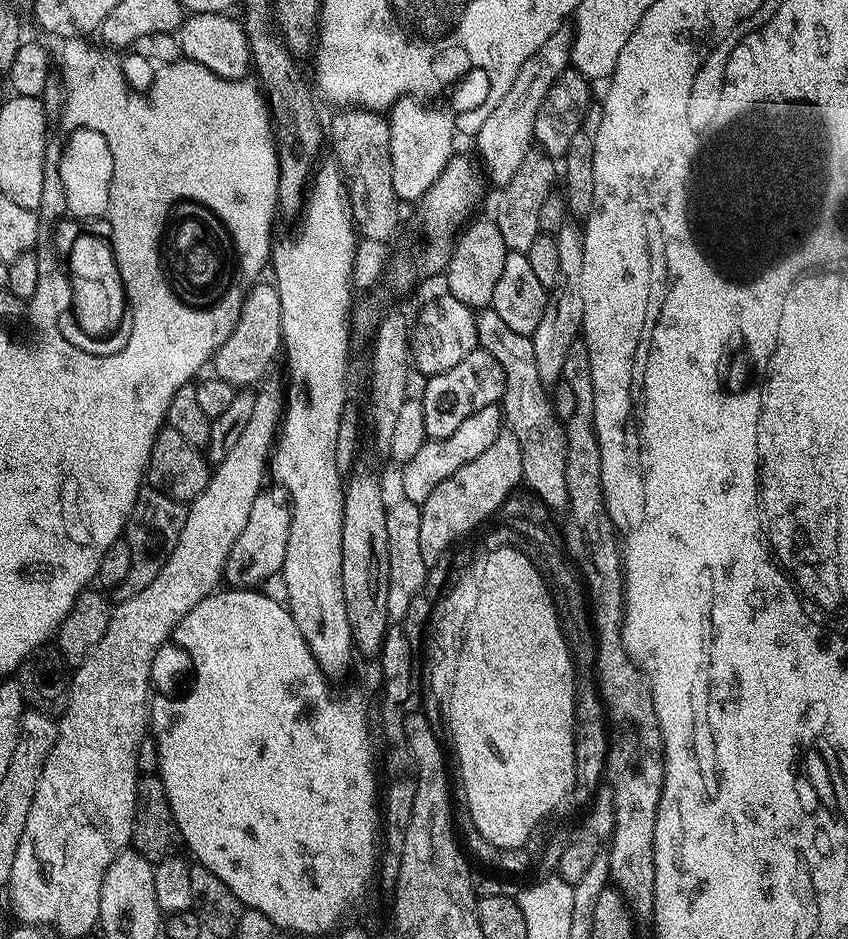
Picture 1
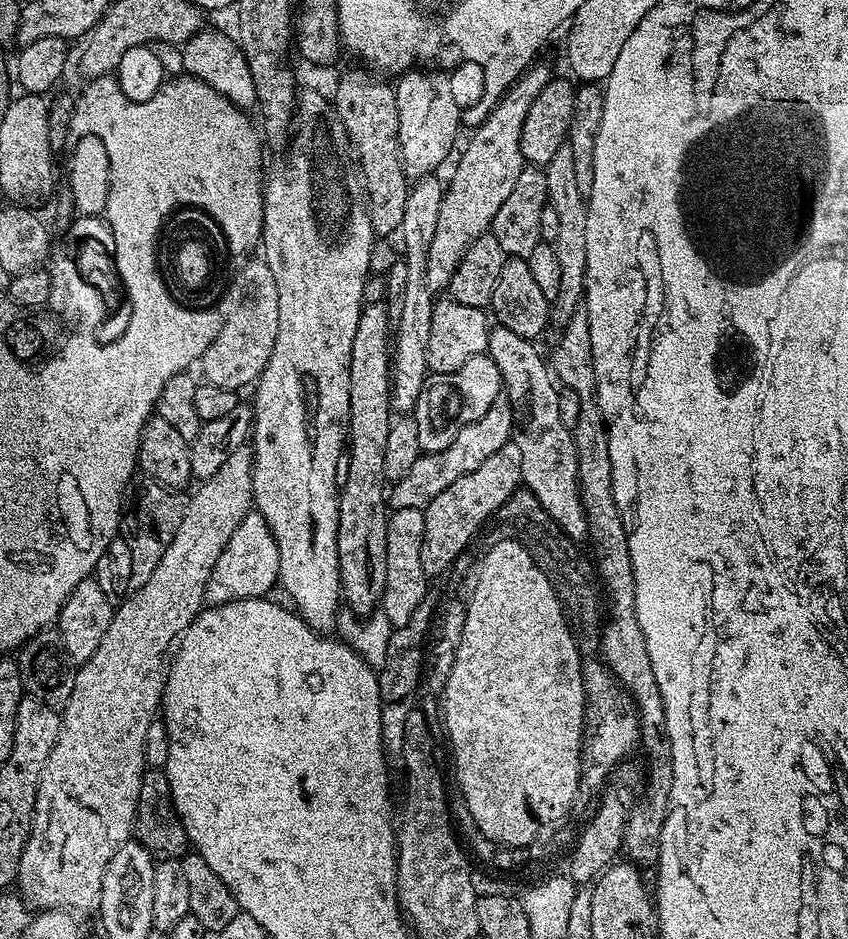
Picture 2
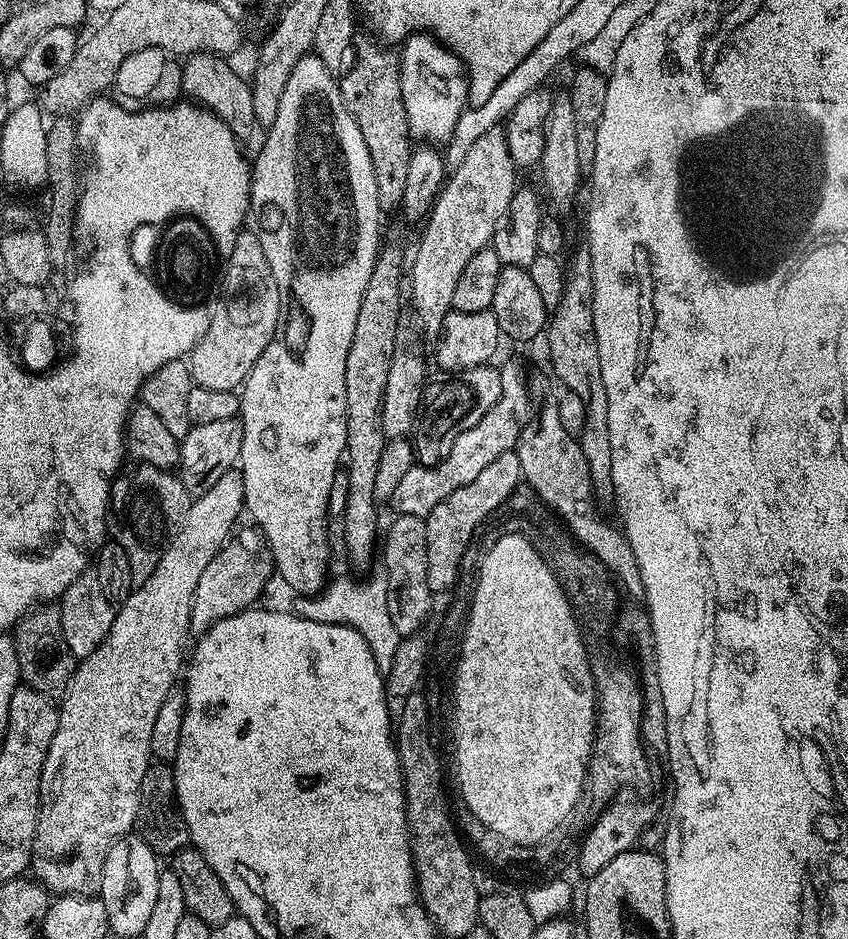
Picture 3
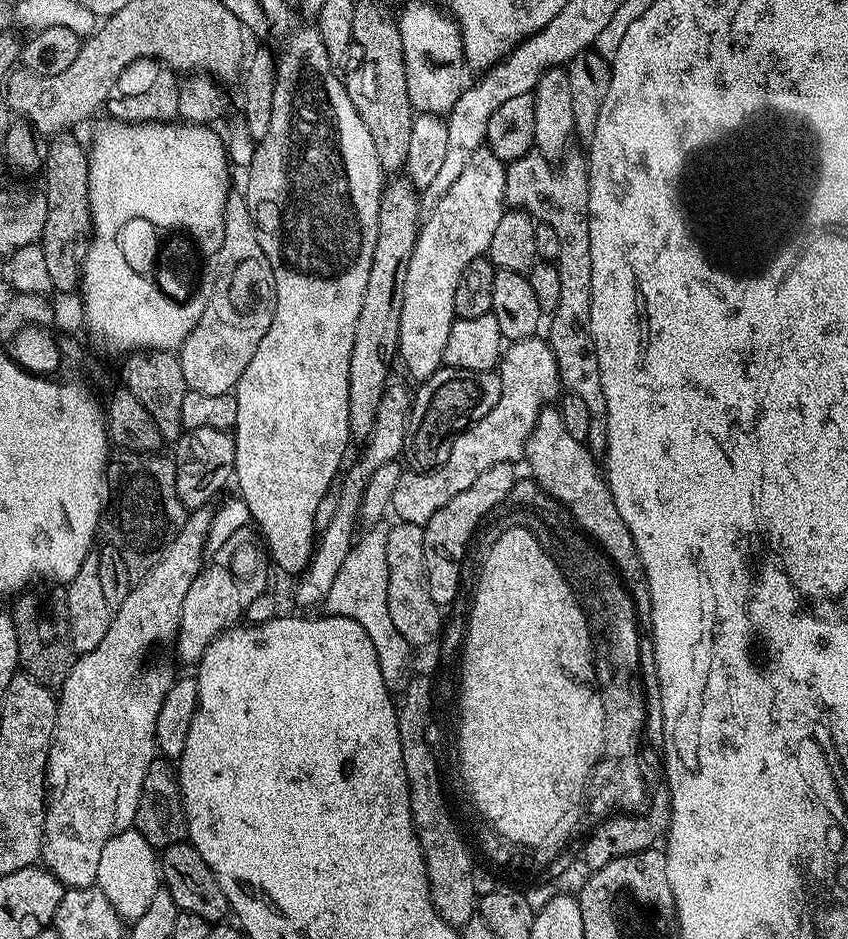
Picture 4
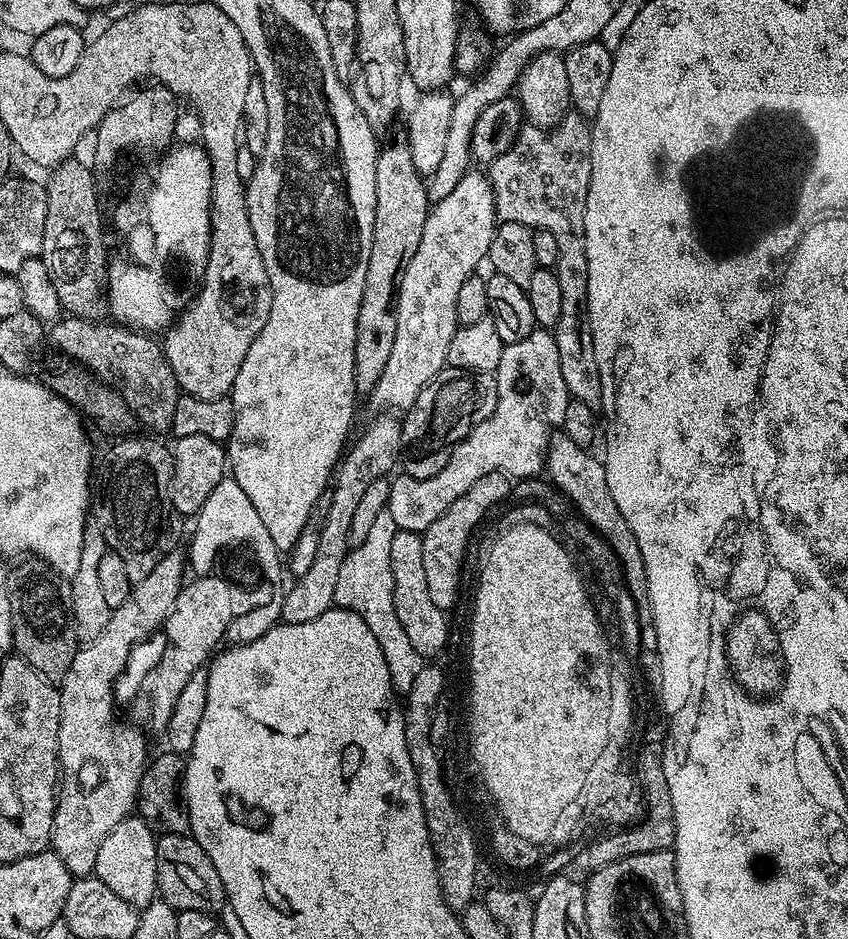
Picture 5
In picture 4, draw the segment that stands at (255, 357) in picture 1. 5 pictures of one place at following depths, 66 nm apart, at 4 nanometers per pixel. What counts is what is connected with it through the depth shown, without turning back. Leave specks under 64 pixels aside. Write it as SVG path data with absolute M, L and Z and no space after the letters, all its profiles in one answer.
M229 191L224 211L224 244L214 261L216 277L208 305L203 305L200 320L178 349L182 378L198 394L226 394L235 389L242 370L250 366L258 342L266 338L276 309L276 283L270 262L258 242L254 222L243 191Z

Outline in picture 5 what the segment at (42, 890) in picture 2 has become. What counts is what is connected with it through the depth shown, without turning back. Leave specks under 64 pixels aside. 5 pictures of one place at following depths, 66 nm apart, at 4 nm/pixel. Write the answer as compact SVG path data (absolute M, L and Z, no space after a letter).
M175 551L162 558L162 562L158 562L158 566L154 566L154 570L150 570L150 574L142 578L142 582L132 585L126 602L112 609L112 617L110 622L106 622L106 630L102 630L98 638L77 647L74 662L70 662L70 670L66 670L63 680L59 681L62 706L58 726L60 783L50 848L58 858L62 858L64 865L72 871L73 877L83 878L95 873L98 850L106 834L110 834L110 830L114 830L114 826L118 826L118 822L127 818L136 807L138 786L150 759L150 751L148 752L148 744L144 741L145 733L135 723L123 724L116 717L116 696L112 691L116 688L116 679L123 674L124 667L132 656L132 647L142 643L151 632L159 633L163 629L168 615L174 610L174 602L180 589L186 583L184 568L186 572L185 557Z

